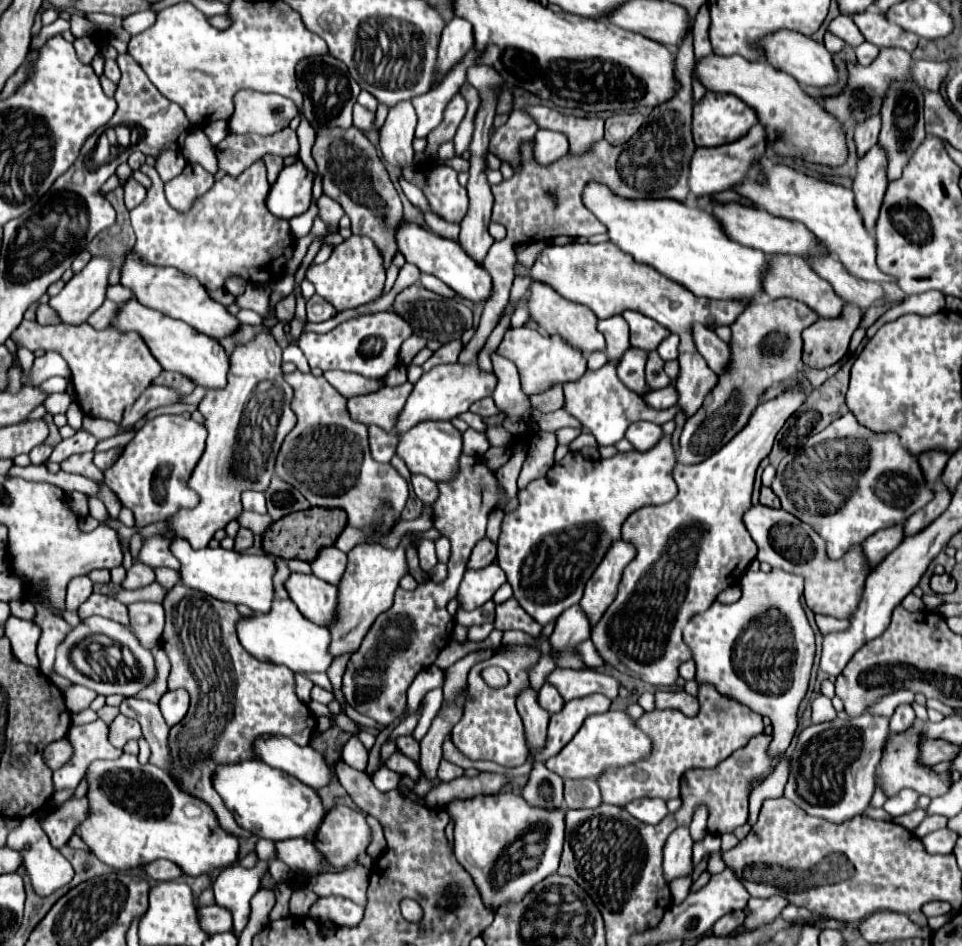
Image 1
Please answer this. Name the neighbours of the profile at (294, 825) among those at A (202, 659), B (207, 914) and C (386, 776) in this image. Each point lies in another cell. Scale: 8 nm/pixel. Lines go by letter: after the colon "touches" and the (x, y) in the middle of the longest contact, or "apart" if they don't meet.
A: touches (222, 797)
B: apart
C: apart

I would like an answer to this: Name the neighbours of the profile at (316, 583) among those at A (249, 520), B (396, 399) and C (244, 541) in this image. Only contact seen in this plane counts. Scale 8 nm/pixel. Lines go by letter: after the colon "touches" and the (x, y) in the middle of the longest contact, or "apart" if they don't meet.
A: apart
B: apart
C: apart

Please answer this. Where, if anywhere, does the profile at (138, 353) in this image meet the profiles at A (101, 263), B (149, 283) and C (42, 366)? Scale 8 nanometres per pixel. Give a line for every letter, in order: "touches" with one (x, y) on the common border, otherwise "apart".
A: touches (73, 324)
B: apart
C: touches (63, 358)

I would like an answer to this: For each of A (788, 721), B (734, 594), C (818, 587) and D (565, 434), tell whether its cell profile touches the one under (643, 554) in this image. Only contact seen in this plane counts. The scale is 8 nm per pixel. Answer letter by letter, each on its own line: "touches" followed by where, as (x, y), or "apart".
A: touches (687, 623)
B: touches (725, 589)
C: touches (749, 533)
D: apart

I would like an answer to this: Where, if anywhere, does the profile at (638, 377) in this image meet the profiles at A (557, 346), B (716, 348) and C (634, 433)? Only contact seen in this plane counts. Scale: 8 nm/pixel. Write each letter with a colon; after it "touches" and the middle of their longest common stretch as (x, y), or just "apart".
A: apart
B: apart
C: apart

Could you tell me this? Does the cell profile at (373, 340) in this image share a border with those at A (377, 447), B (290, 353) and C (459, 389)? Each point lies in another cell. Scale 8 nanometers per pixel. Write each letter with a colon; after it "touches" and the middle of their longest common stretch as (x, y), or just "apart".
A: apart
B: touches (304, 356)
C: apart

